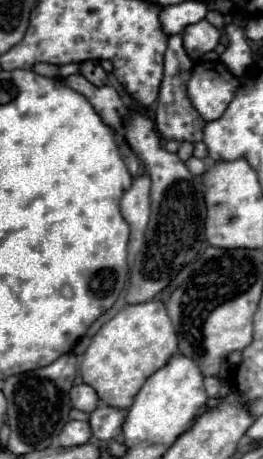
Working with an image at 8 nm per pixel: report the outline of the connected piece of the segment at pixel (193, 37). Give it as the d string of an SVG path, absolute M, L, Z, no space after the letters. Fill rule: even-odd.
M206 20L198 24L190 24L182 32L184 50L192 60L200 60L204 54L212 52L220 40L220 30L216 30Z

